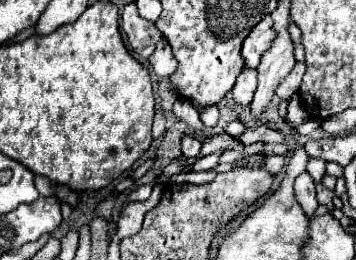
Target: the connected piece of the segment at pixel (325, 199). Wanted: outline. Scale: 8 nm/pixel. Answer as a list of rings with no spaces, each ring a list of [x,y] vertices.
[[[316,183],[316,195],[318,195],[318,201],[320,201],[320,205],[326,205],[326,207],[334,209],[334,205],[332,205],[332,197],[334,197],[334,191],[332,191],[332,189],[324,187],[322,183]]]

